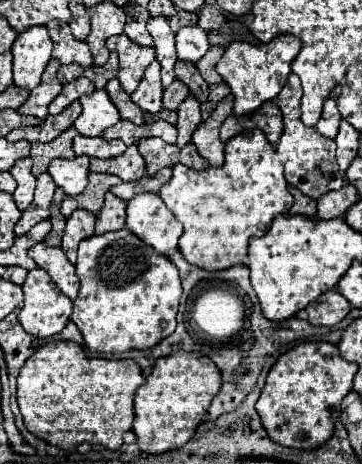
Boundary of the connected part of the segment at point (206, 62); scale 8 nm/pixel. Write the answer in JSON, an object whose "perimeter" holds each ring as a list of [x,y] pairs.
{"perimeter":[[[211,47],[201,59],[199,59],[199,63],[197,63],[197,69],[199,69],[199,73],[201,73],[201,77],[209,83],[209,85],[217,85],[217,83],[221,83],[223,79],[219,77],[219,73],[215,71],[215,65],[217,65],[217,61],[223,57],[223,47]]]}

